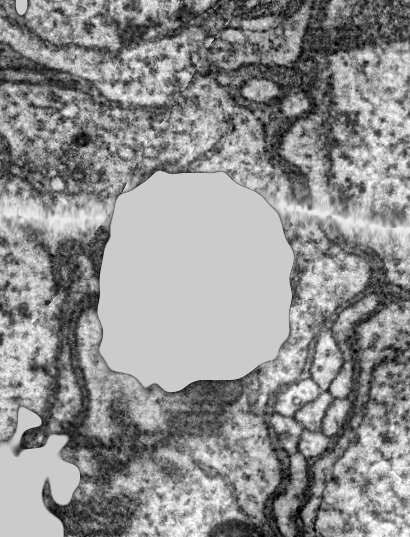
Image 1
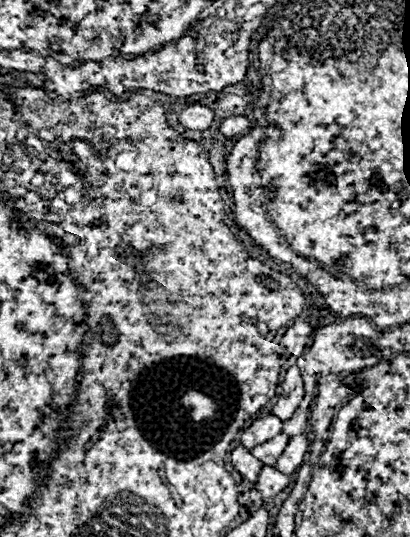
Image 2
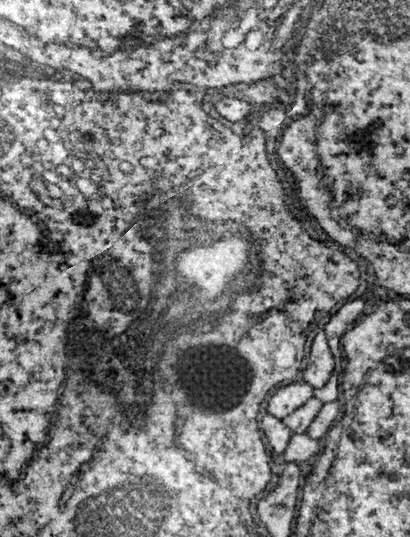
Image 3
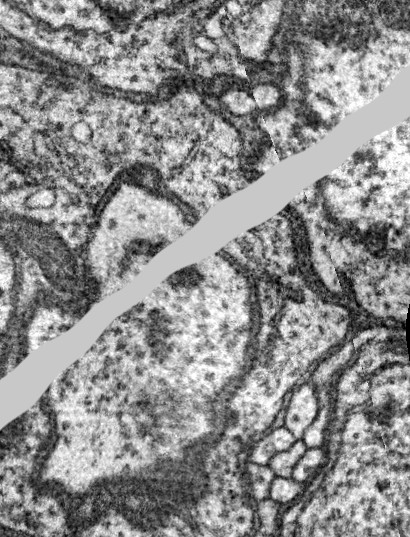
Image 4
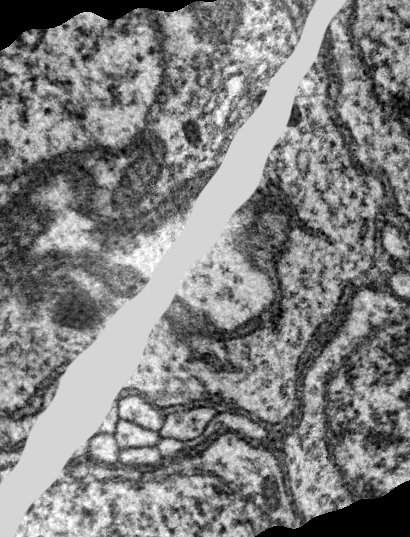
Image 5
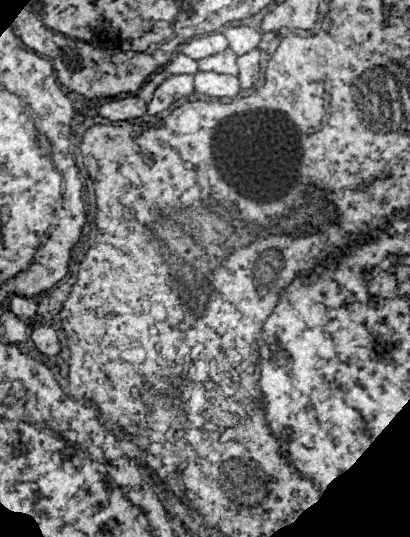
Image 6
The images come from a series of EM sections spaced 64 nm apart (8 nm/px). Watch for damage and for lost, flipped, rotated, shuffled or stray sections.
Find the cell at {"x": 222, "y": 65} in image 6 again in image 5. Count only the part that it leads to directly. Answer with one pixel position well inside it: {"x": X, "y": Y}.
{"x": 127, "y": 436}

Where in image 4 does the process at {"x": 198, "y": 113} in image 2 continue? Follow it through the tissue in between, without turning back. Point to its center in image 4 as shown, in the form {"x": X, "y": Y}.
{"x": 238, "y": 102}

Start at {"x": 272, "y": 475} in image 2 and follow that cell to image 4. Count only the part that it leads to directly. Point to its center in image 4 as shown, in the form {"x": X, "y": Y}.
{"x": 282, "y": 490}

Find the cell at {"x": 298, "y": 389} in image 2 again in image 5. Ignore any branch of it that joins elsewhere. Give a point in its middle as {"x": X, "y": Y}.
{"x": 181, "y": 426}

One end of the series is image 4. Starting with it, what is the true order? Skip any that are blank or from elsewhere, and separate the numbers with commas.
4, 1, 5, 3, 6, 2

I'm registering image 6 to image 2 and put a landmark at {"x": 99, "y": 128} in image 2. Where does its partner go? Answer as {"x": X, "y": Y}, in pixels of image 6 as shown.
{"x": 131, "y": 399}

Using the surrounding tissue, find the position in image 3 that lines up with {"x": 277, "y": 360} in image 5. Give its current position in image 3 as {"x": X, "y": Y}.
{"x": 304, "y": 255}

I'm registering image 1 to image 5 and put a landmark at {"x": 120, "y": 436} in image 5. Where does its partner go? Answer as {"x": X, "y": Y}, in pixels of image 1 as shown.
{"x": 305, "y": 424}

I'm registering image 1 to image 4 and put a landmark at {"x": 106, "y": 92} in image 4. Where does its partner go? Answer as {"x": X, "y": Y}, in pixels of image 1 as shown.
{"x": 121, "y": 106}

